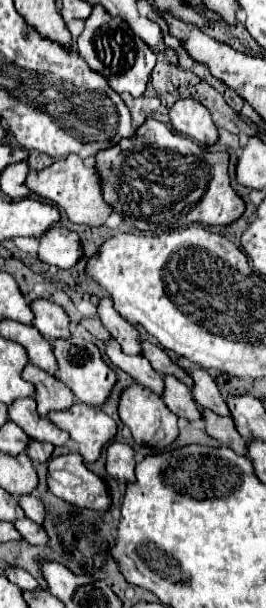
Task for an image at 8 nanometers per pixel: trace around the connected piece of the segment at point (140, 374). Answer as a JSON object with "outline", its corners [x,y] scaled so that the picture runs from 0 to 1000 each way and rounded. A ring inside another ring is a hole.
{"outline":[[[421,558],[398,571],[398,581],[414,587],[414,594],[451,604],[459,610],[474,610],[511,630],[556,637],[564,643],[579,643],[586,650],[609,650],[617,646],[617,620],[594,617],[571,600],[556,600],[556,590],[534,587],[534,584],[474,584],[459,581],[451,567]]]}

